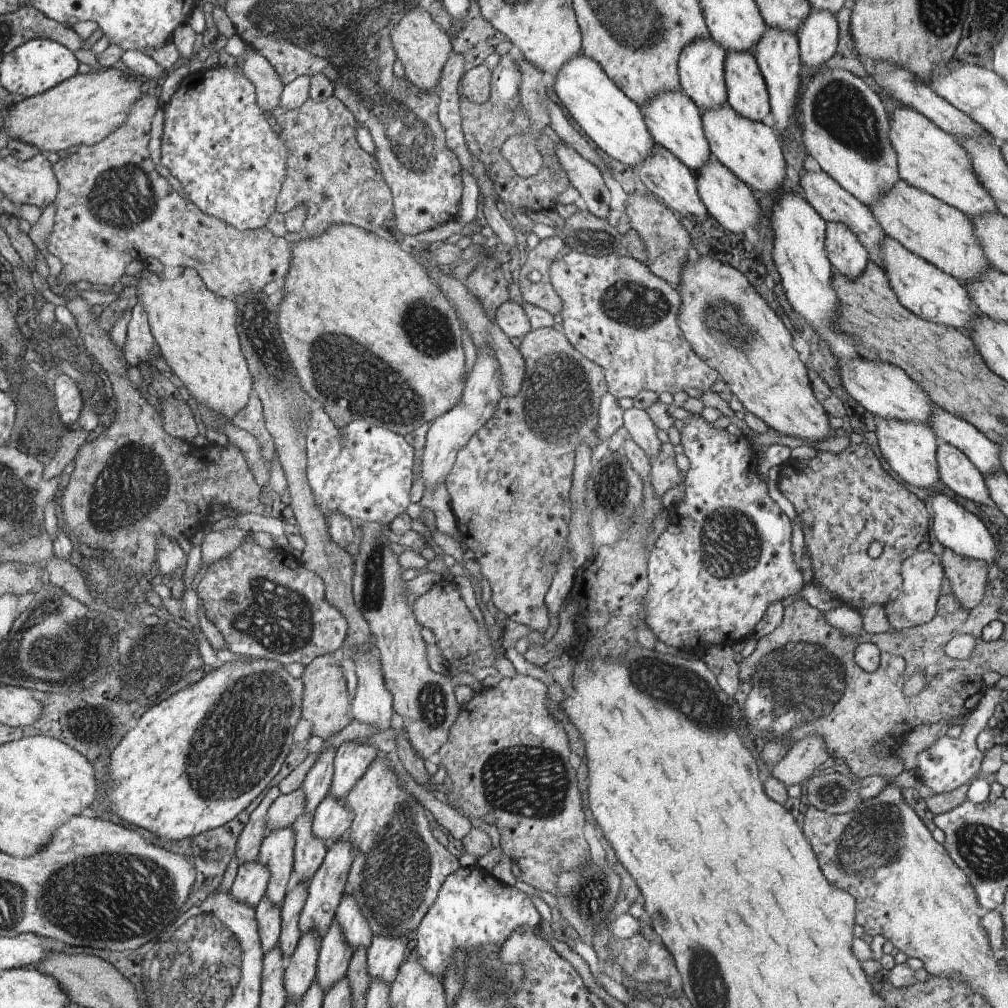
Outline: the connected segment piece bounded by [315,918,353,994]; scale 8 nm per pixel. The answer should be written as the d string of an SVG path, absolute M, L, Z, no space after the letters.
M332 920L328 932L324 934L319 948L316 982L326 994L338 980L347 976L347 970L353 950L342 936L340 924Z

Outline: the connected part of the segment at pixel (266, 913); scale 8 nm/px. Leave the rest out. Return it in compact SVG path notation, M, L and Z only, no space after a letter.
M268 894L262 896L262 900L255 907L257 911L258 930L260 931L262 950L270 952L276 944L279 944L279 936L282 922L282 906L274 906Z

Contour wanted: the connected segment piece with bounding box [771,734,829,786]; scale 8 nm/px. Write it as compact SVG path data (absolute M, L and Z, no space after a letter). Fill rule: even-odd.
M804 736L791 744L787 754L771 770L780 782L786 786L802 785L802 780L813 776L814 770L828 760L826 744L820 736Z

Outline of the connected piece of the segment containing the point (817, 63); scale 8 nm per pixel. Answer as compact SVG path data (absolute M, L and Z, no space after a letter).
M810 8L808 18L802 22L796 34L802 64L820 68L836 54L840 32L836 17L830 10Z

